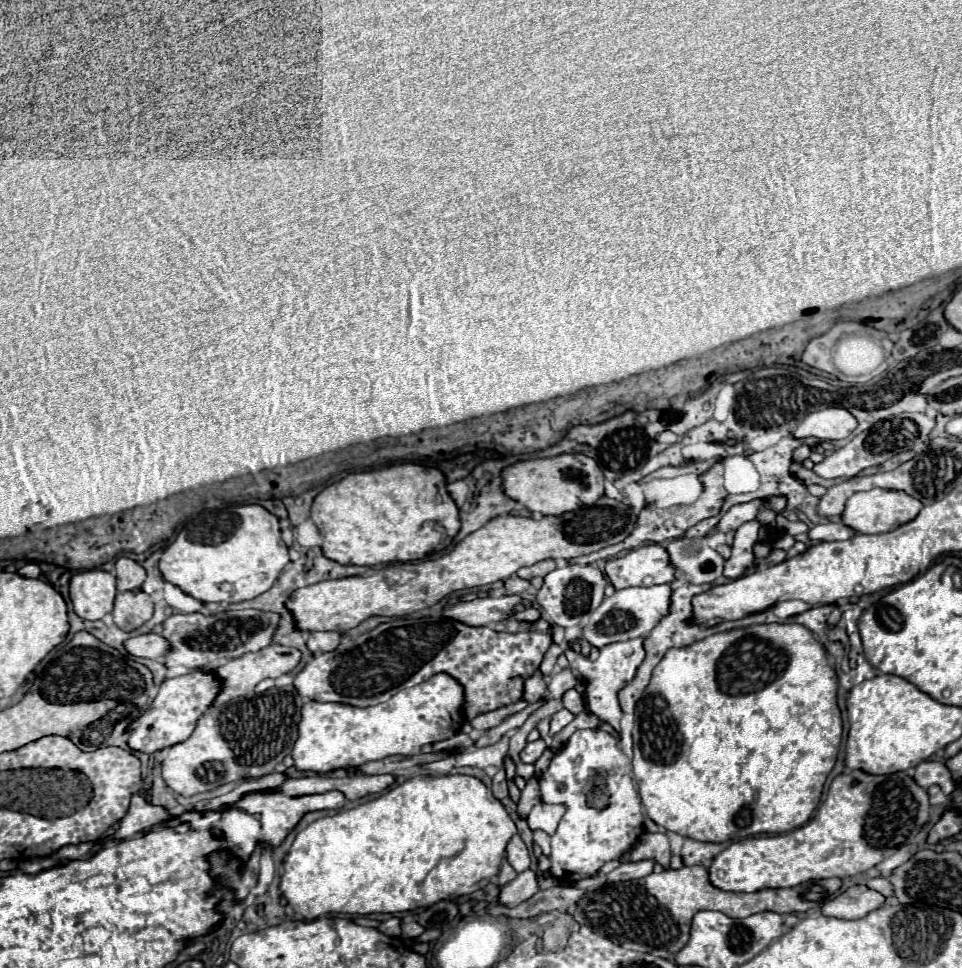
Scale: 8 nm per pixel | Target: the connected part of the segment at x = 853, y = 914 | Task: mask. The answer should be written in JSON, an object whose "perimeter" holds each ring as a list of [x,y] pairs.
{"perimeter":[[[853,886],[839,894],[837,898],[823,904],[821,912],[825,916],[833,918],[845,918],[845,920],[859,920],[865,918],[869,912],[881,908],[885,904],[885,896],[877,890],[871,890],[867,886]]]}

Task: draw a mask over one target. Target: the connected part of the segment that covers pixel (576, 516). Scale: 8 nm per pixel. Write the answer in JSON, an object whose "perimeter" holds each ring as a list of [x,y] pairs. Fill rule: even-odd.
{"perimeter":[[[601,496],[593,506],[567,512],[563,516],[543,516],[543,518],[523,518],[523,516],[497,516],[485,526],[461,540],[449,554],[437,560],[425,560],[419,564],[405,564],[405,570],[417,572],[417,578],[403,586],[391,586],[381,574],[373,576],[353,576],[341,580],[323,580],[313,586],[305,586],[293,592],[287,600],[287,608],[293,612],[295,626],[299,630],[335,630],[347,632],[359,626],[371,616],[401,617],[429,608],[441,602],[447,594],[455,590],[475,588],[507,580],[523,566],[533,566],[545,558],[565,558],[597,552],[605,546],[619,544],[637,526],[637,512],[615,498]]]}

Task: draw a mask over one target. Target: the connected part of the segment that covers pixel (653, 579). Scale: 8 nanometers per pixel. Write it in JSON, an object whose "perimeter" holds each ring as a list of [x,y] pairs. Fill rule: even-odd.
{"perimeter":[[[661,544],[633,548],[619,558],[607,560],[605,568],[607,578],[617,590],[629,586],[671,584],[675,572],[677,570],[673,570],[673,564],[669,562],[669,552]]]}

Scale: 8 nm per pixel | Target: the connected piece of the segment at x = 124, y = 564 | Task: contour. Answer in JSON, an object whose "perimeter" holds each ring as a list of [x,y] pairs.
{"perimeter":[[[119,558],[115,562],[115,576],[117,576],[117,590],[139,590],[145,582],[145,570],[131,558]]]}

